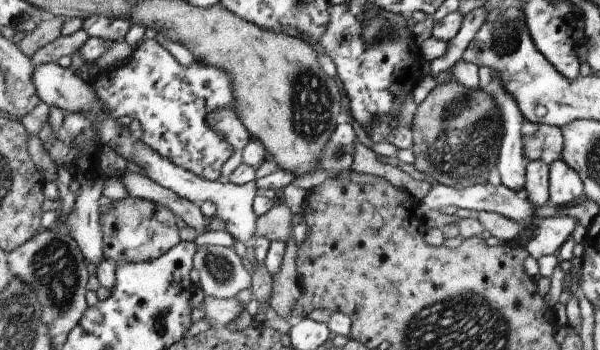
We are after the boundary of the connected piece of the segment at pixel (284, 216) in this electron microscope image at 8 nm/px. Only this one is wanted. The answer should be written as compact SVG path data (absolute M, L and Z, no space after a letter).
M276 201L274 207L268 213L259 216L256 226L256 239L266 238L270 241L282 240L287 243L287 239L292 236L292 225L296 215L283 203Z

